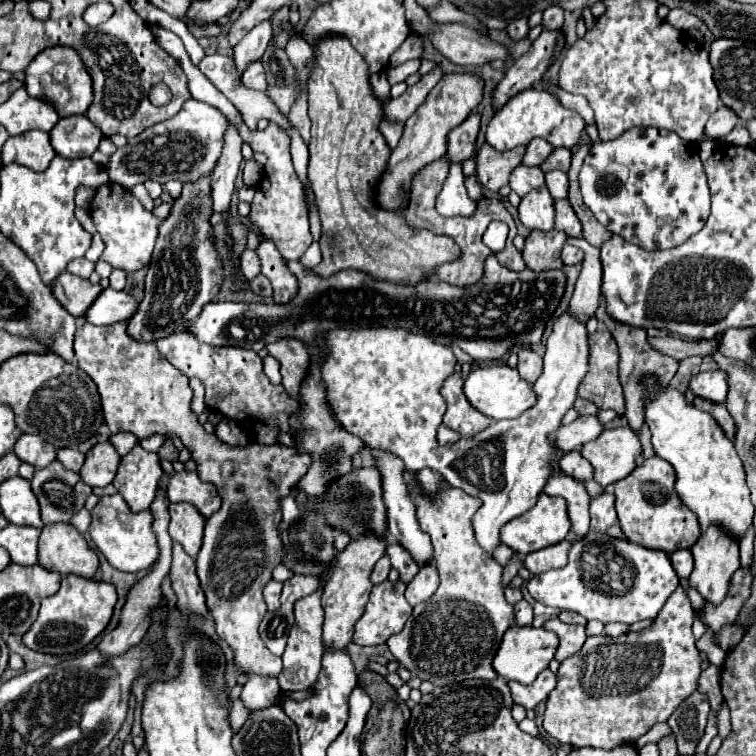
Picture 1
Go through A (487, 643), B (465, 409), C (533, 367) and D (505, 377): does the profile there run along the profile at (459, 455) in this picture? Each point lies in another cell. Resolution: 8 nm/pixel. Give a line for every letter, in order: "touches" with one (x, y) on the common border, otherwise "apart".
A: touches (473, 515)
B: touches (443, 397)
C: touches (541, 370)
D: touches (524, 411)

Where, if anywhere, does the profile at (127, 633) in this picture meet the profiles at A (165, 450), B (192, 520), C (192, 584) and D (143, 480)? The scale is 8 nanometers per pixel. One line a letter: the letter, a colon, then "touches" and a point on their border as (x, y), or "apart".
A: apart
B: touches (169, 522)
C: touches (172, 558)
D: touches (154, 498)

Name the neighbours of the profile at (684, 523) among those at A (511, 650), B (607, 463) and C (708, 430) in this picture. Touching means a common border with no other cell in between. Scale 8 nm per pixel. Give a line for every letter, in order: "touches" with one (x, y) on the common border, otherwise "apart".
A: apart
B: touches (624, 477)
C: touches (677, 492)

